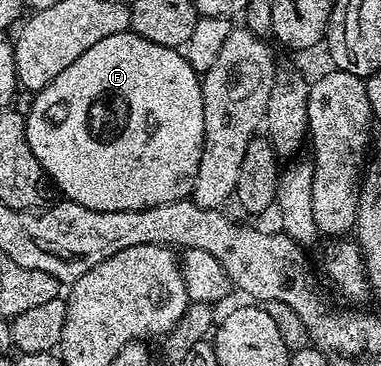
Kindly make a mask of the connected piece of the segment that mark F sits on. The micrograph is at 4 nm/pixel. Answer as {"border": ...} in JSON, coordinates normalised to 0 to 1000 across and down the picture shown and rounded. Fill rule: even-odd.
{"border":[[[333,85],[283,96],[283,107],[262,107],[262,117],[231,128],[199,172],[168,183],[126,238],[87,257],[89,279],[79,287],[79,309],[66,311],[68,388],[79,418],[110,448],[113,475],[152,503],[160,536],[176,549],[194,549],[226,571],[252,577],[357,577],[409,566],[420,555],[451,555],[496,541],[509,522],[514,467],[525,456],[525,423],[535,391],[535,270],[530,268],[530,224],[525,199],[499,180],[486,153],[467,134],[444,134],[420,117],[399,117],[365,90]]]}

